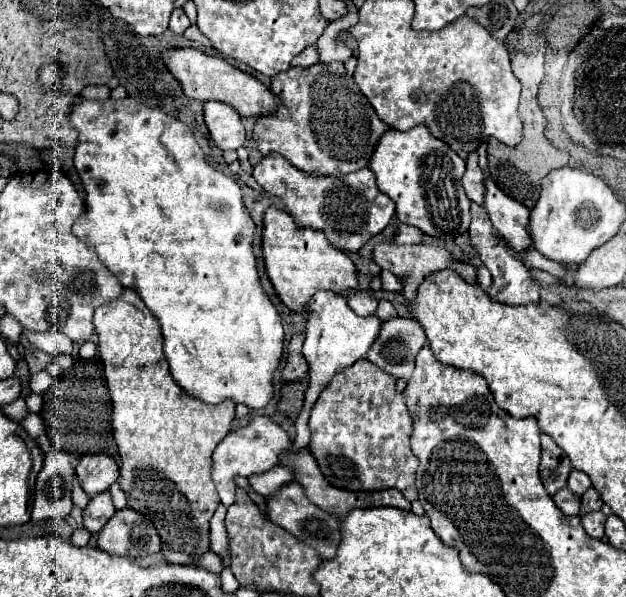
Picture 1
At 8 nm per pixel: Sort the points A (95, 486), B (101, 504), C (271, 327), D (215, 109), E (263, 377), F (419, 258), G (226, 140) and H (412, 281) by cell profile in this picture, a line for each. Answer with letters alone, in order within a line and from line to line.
A
B
C E
D G
F H

